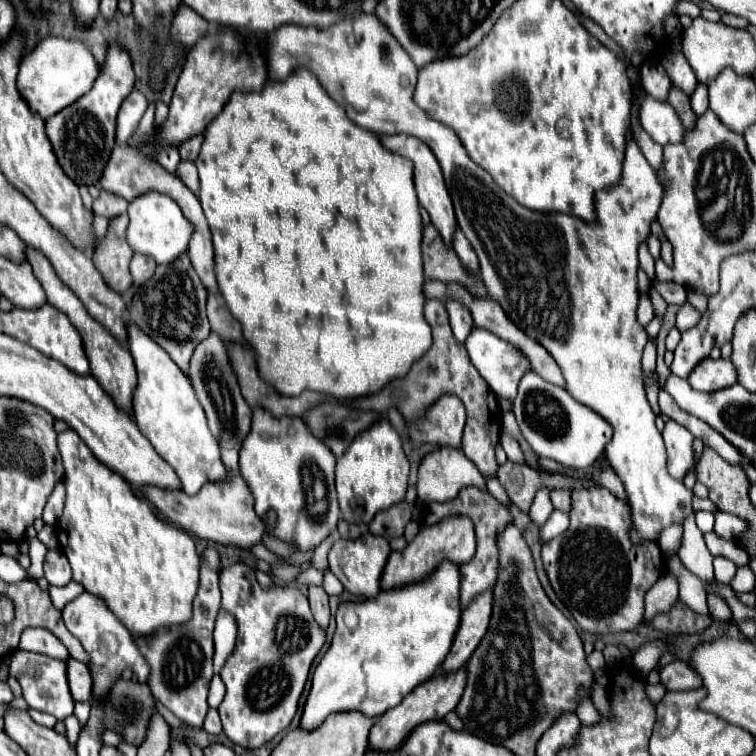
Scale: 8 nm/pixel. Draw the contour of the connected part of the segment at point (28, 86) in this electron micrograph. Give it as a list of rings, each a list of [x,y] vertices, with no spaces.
[[[46,37],[36,45],[34,51],[30,51],[22,59],[18,71],[18,91],[28,101],[32,111],[36,111],[42,119],[48,119],[64,107],[72,105],[82,95],[86,95],[98,75],[100,63],[80,41],[70,41],[64,37]]]

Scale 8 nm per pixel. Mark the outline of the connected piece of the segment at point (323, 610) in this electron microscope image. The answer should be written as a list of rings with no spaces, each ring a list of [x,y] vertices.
[[[308,585],[308,601],[312,607],[312,613],[316,615],[316,621],[322,627],[328,627],[330,621],[330,609],[328,609],[328,595],[322,587],[316,585]]]

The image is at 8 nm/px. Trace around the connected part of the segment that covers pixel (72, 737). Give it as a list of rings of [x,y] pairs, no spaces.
[[[70,715],[70,717],[64,721],[64,725],[66,725],[66,737],[68,737],[68,741],[70,741],[70,743],[76,743],[76,735],[80,733],[80,723],[78,723],[78,719],[76,719],[74,715]]]

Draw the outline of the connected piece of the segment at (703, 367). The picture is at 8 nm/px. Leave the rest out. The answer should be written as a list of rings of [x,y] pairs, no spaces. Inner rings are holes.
[[[706,357],[696,365],[696,369],[690,373],[688,383],[698,389],[698,391],[718,391],[728,385],[734,385],[738,381],[736,367],[732,365],[730,359],[710,359]]]

